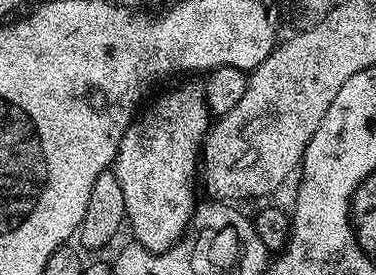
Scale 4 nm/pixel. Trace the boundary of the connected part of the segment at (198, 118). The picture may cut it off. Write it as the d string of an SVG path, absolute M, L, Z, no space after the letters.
M200 85L181 86L178 90L167 91L162 98L155 98L127 128L111 169L119 180L119 188L123 188L127 230L133 233L132 241L153 254L161 254L185 237L193 221L193 182L195 186L199 178L199 147L210 129L211 115Z

